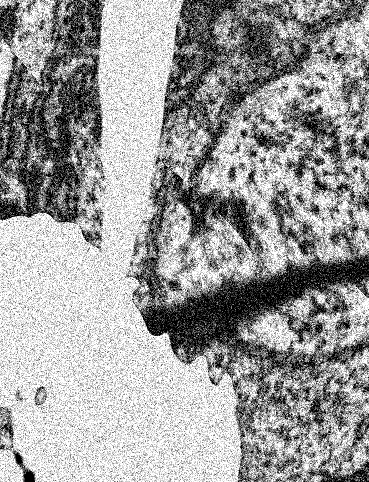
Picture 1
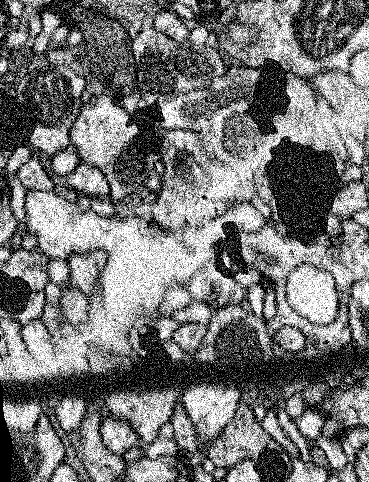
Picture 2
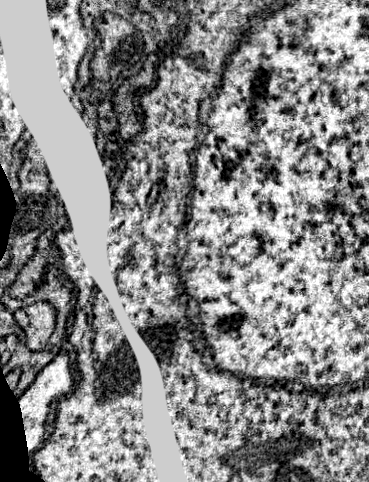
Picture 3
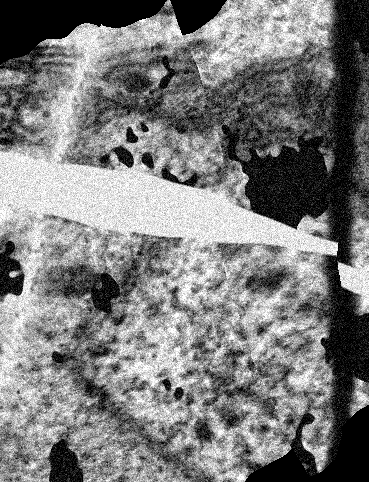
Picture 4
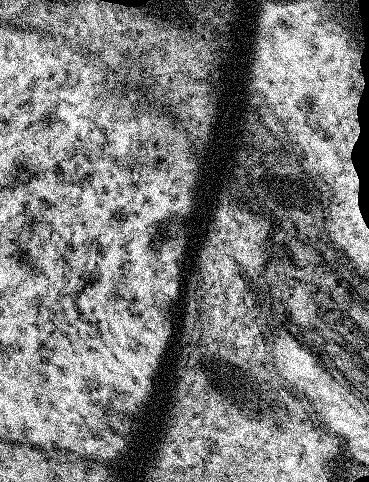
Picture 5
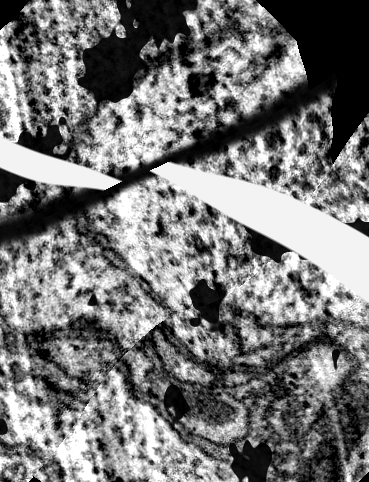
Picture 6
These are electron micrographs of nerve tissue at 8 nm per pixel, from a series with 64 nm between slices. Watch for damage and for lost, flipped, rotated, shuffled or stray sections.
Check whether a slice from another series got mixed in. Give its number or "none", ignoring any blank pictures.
2

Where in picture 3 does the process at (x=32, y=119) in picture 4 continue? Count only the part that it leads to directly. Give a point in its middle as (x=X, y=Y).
(x=37, y=320)

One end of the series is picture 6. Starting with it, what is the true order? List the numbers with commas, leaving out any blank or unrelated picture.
6, 4, 1, 5, 3

